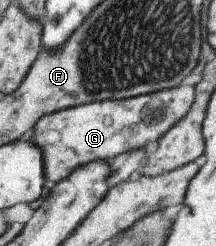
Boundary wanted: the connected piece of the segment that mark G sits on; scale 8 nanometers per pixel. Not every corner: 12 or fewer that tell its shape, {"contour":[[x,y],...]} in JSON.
{"contour":[[194,85],[68,107],[25,138],[44,181],[151,149]]}

